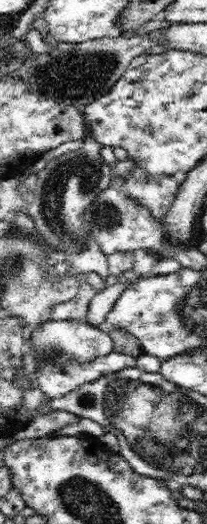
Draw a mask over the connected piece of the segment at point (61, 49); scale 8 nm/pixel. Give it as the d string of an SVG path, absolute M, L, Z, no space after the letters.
M136 33L134 36L96 37L86 42L57 42L48 45L46 52L27 54L26 74L21 77L27 91L44 99L52 99L58 104L86 108L98 98L108 96L112 88L124 74L129 62L140 56L151 46L151 35Z

